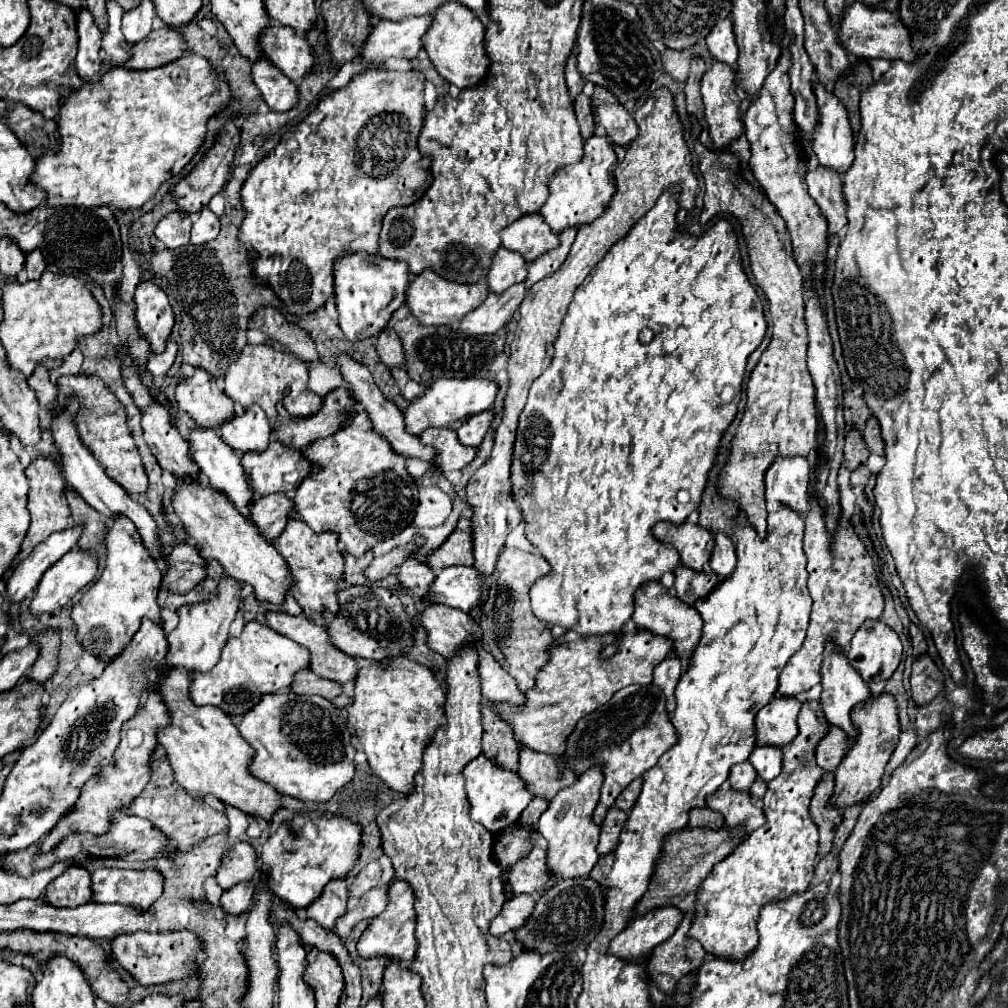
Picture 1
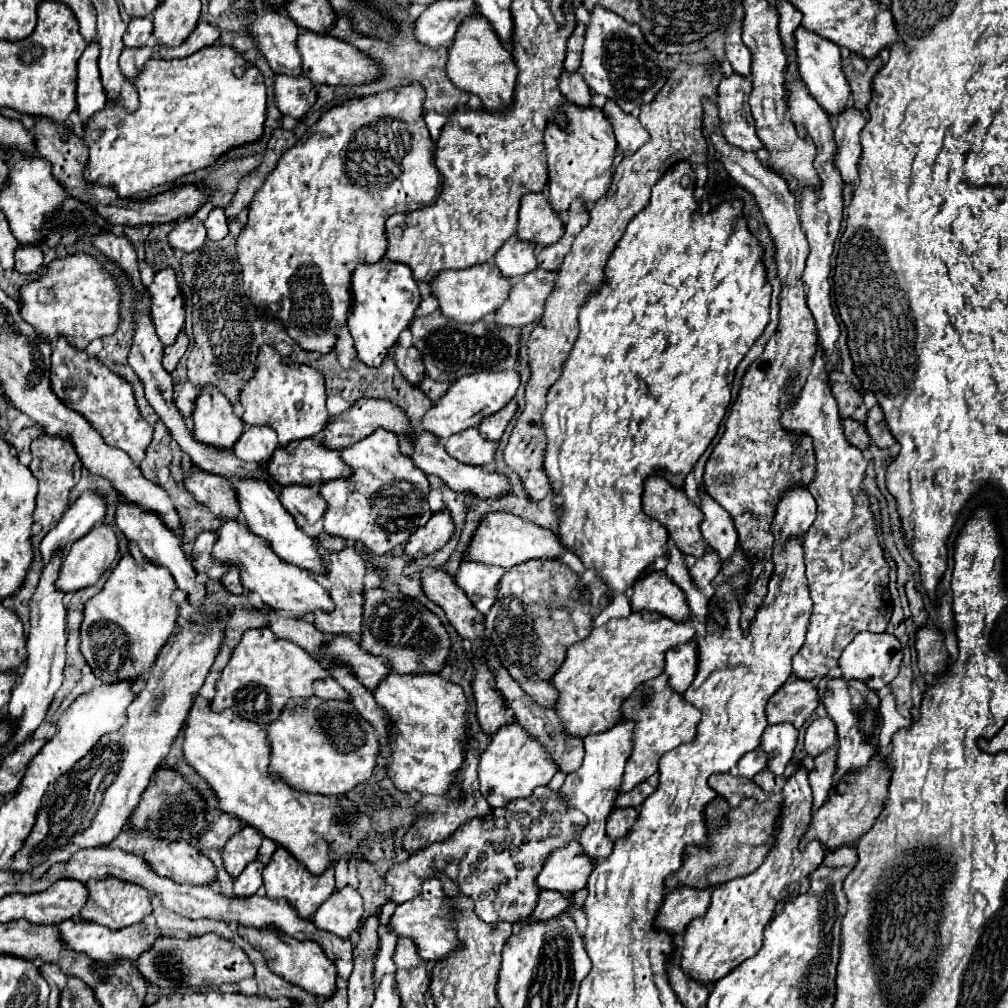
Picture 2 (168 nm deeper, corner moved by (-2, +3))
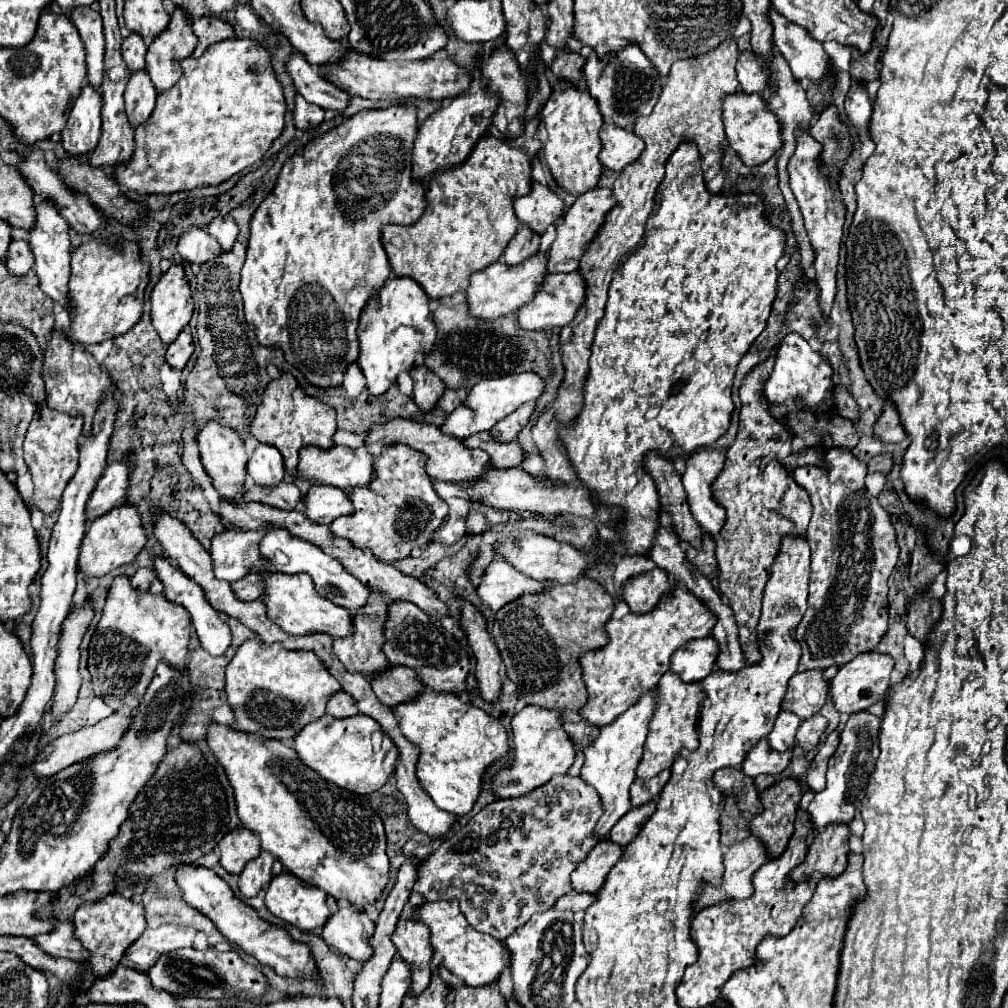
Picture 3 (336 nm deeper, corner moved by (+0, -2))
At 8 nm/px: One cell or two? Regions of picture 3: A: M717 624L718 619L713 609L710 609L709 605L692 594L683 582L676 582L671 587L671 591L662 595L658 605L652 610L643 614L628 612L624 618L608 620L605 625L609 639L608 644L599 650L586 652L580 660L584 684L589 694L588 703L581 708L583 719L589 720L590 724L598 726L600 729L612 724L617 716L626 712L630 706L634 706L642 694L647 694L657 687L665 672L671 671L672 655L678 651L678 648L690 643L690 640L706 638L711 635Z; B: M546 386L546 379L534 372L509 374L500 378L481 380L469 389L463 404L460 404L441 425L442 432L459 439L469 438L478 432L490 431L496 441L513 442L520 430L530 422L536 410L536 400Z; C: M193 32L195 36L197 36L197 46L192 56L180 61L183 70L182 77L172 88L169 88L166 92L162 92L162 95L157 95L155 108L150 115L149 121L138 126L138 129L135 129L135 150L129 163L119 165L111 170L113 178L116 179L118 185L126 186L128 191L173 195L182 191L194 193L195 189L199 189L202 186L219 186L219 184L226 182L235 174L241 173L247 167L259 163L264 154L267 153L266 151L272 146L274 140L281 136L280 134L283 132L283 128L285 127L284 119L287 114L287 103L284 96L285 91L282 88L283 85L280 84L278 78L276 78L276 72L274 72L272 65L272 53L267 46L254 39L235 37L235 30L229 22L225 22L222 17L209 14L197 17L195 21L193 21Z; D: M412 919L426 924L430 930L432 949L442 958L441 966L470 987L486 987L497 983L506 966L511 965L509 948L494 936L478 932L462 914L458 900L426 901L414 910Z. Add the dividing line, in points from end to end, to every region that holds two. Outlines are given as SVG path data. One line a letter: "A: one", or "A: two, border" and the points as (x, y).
A: one
B: two, border (535, 401), (531, 400), (522, 404), (488, 430)
C: two, border (234, 37), (217, 41), (198, 57), (192, 57)
D: one

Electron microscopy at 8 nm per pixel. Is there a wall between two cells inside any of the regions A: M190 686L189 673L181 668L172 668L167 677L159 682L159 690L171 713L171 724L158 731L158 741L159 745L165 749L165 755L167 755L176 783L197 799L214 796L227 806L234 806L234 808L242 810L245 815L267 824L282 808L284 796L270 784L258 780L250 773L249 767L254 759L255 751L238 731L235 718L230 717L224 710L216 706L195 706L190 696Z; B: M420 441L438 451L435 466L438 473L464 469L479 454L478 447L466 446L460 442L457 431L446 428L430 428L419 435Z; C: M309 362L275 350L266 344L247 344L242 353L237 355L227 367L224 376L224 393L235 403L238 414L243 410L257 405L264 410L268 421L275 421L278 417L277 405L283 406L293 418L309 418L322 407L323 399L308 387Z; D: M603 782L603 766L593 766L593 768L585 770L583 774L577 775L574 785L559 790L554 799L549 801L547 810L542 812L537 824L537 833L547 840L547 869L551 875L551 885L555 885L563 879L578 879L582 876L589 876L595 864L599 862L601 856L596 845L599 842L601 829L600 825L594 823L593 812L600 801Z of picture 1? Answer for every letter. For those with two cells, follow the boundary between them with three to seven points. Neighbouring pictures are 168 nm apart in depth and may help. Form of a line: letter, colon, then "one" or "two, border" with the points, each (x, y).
A: one
B: one
C: one
D: one

